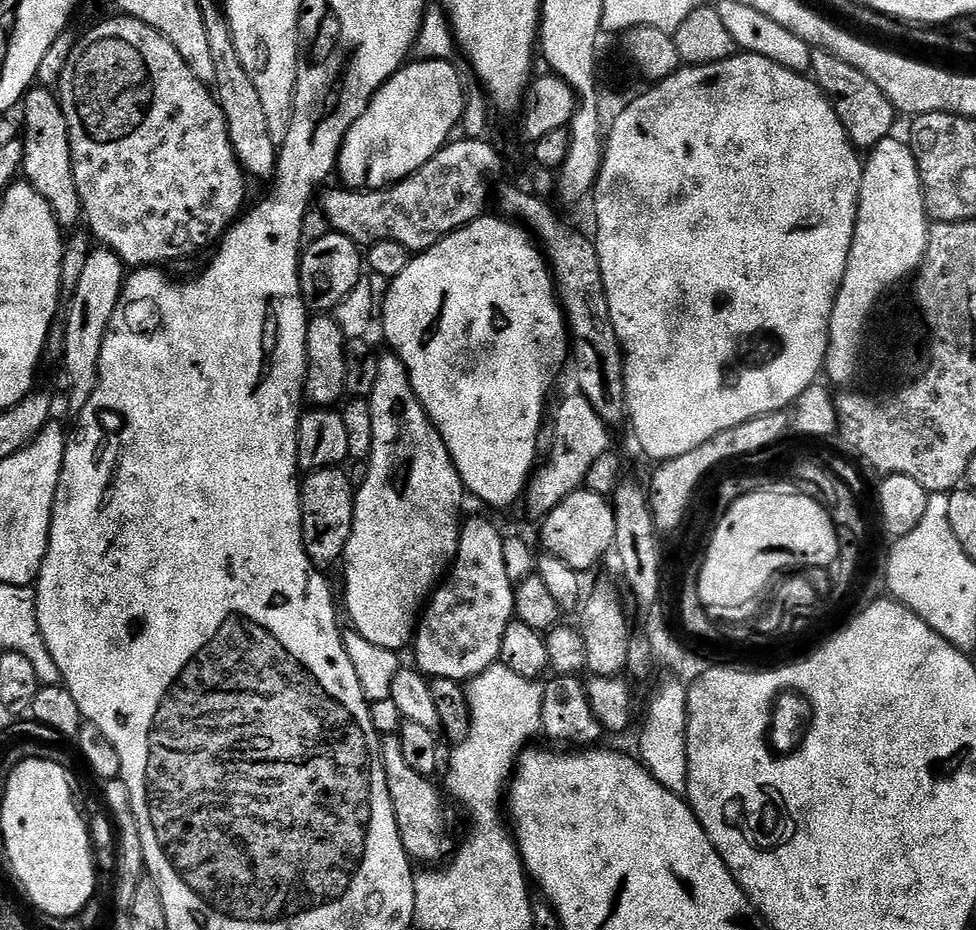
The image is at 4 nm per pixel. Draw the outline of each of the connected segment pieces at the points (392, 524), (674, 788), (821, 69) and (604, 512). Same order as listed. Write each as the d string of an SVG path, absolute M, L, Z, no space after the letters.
M387 355L378 359L374 390L367 397L374 418L374 446L367 459L366 482L358 486L356 509L352 515L352 536L346 542L342 557L342 604L348 607L351 627L362 634L366 642L374 642L374 646L386 646L386 650L399 653L400 648L413 643L426 601L445 579L456 558L462 527L460 503L466 497L466 489L438 430L416 397L406 366L399 356Z
M675 678L668 681L656 692L644 729L640 732L639 759L645 768L666 790L676 796L684 796L688 790L688 688Z
M816 50L812 53L810 72L816 85L831 102L832 109L838 114L846 134L857 149L871 150L883 139L893 135L892 127L898 121L898 113L886 94L882 94L882 90L878 90L878 86L874 86L874 82L870 82L870 78L866 78L862 70L854 70L854 66L842 62L842 58L832 56L829 52Z
M582 487L562 498L548 516L539 521L540 544L547 555L558 558L578 574L585 574L604 555L613 551L615 542L615 510L607 495L594 493Z

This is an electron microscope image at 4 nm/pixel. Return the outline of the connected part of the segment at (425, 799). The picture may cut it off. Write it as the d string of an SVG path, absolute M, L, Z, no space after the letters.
M399 735L383 737L380 757L384 760L386 786L390 790L390 802L394 806L398 834L409 857L416 862L421 860L424 866L436 866L447 861L453 855L454 843L452 844L451 836L452 816L448 813L449 801L445 793L439 787L436 789L429 777L417 774L407 764L402 755Z

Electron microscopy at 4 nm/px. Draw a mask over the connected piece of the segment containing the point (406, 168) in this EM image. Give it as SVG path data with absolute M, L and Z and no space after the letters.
M422 60L405 63L400 71L395 72L388 83L382 85L372 97L367 110L350 126L344 135L340 147L338 161L338 176L341 176L347 187L357 190L371 190L387 188L390 184L397 184L408 176L413 176L438 150L442 150L449 143L453 135L452 127L459 125L464 118L464 81L460 78L460 68L447 60Z

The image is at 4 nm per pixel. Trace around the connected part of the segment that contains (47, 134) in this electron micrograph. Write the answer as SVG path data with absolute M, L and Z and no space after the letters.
M33 86L22 101L24 108L24 128L22 124L22 143L24 162L22 176L27 183L42 194L50 206L61 229L67 230L71 224L80 224L82 213L78 186L74 186L74 166L70 158L70 138L66 118L60 109L60 102L55 91L47 87Z

